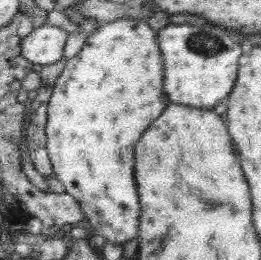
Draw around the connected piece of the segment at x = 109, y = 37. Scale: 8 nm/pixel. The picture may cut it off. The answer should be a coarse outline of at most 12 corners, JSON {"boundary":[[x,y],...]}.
{"boundary":[[101,23],[52,88],[46,149],[109,242],[165,110],[158,31]]}

